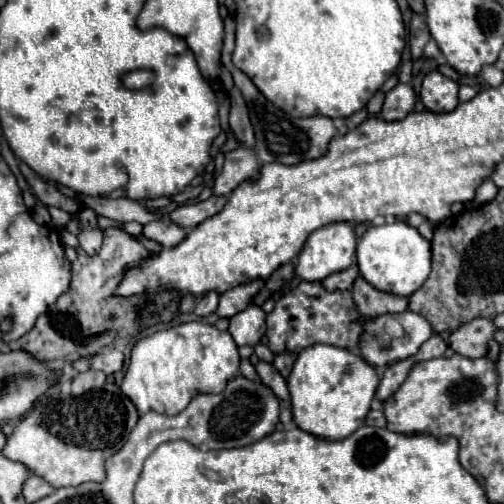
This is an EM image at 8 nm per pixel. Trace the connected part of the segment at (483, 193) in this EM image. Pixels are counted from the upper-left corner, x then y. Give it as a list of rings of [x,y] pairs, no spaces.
[[[485,179],[483,185],[477,189],[477,195],[475,195],[475,199],[473,199],[473,205],[483,205],[483,203],[487,203],[487,201],[493,201],[495,195],[497,195],[495,183],[493,183],[491,179]]]

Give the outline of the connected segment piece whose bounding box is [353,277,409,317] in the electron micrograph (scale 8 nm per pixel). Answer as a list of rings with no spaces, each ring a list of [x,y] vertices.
[[[357,277],[353,285],[353,299],[359,313],[365,317],[379,317],[387,313],[401,313],[409,305],[409,297],[395,297],[393,293],[383,293],[369,285],[363,277]]]

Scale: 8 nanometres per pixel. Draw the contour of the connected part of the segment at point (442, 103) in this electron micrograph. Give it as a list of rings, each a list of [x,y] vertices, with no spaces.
[[[431,71],[423,79],[421,101],[433,113],[447,113],[447,111],[453,111],[459,103],[457,91],[459,91],[459,85],[453,79],[441,75],[439,71]]]

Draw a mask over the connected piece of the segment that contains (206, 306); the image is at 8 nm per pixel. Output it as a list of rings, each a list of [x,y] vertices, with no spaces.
[[[209,291],[209,293],[195,305],[195,315],[199,315],[199,317],[211,315],[211,313],[217,309],[217,301],[219,301],[219,295],[217,295],[215,291]]]

